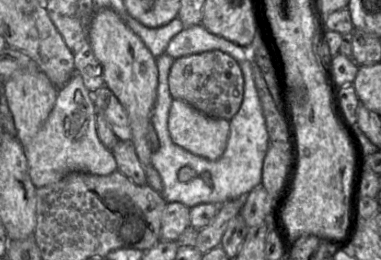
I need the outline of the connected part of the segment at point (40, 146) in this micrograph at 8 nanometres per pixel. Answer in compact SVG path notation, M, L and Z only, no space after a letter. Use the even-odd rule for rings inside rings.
M74 72L68 83L59 88L50 115L24 148L29 175L36 188L56 183L71 172L105 176L117 170L111 150L98 137L96 113L93 94L85 87L81 75Z

